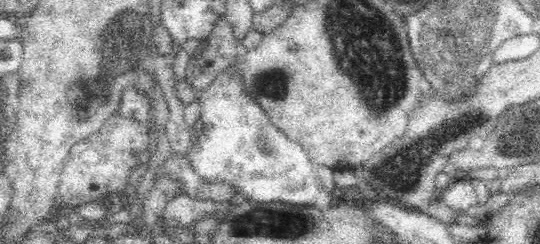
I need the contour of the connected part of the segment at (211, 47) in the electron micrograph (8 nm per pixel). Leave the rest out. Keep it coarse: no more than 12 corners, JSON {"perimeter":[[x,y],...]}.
{"perimeter":[[221,16],[186,72],[199,101],[213,76],[237,55],[232,28]]}

